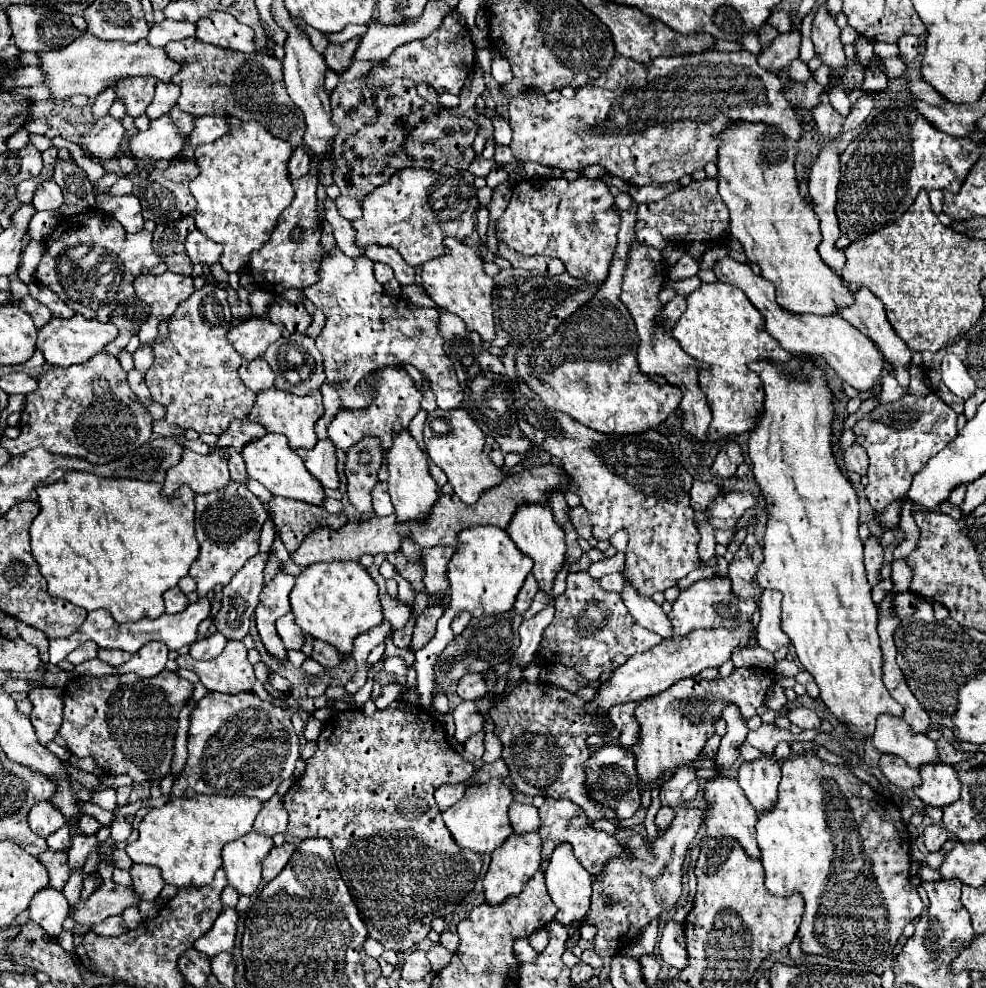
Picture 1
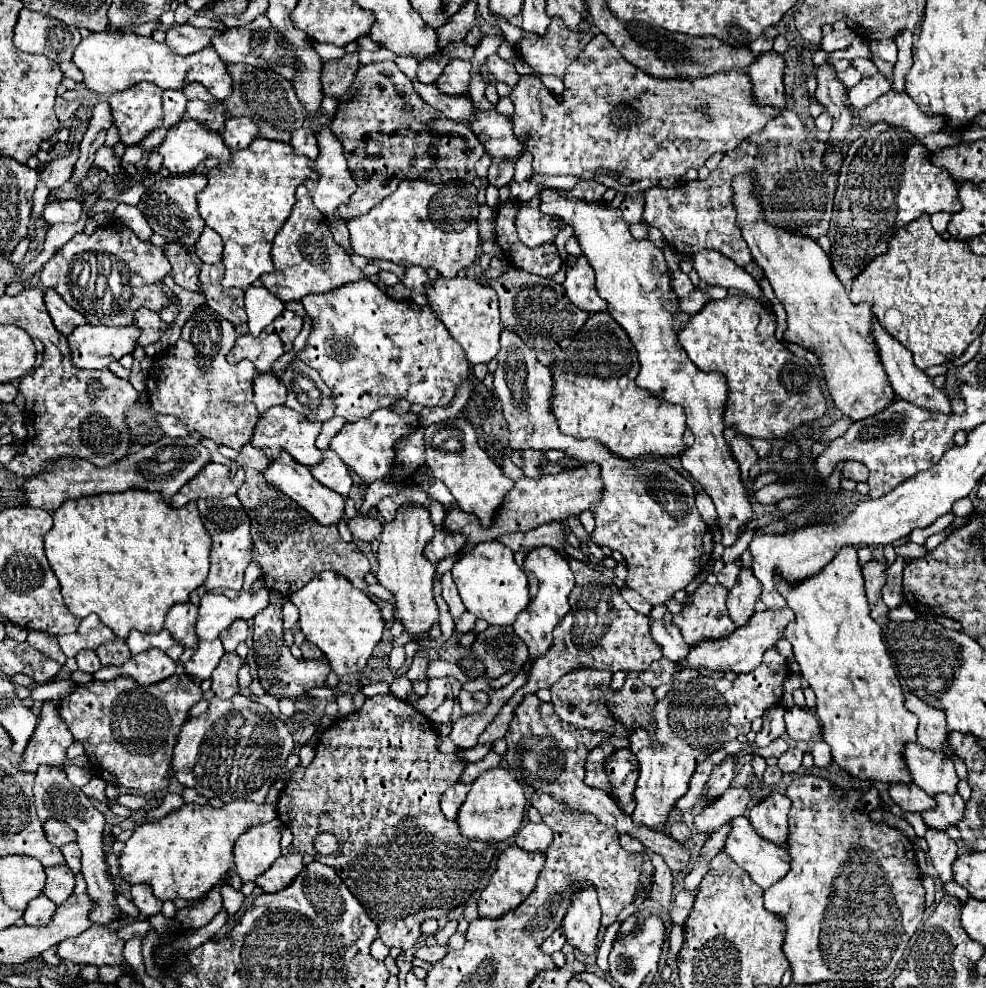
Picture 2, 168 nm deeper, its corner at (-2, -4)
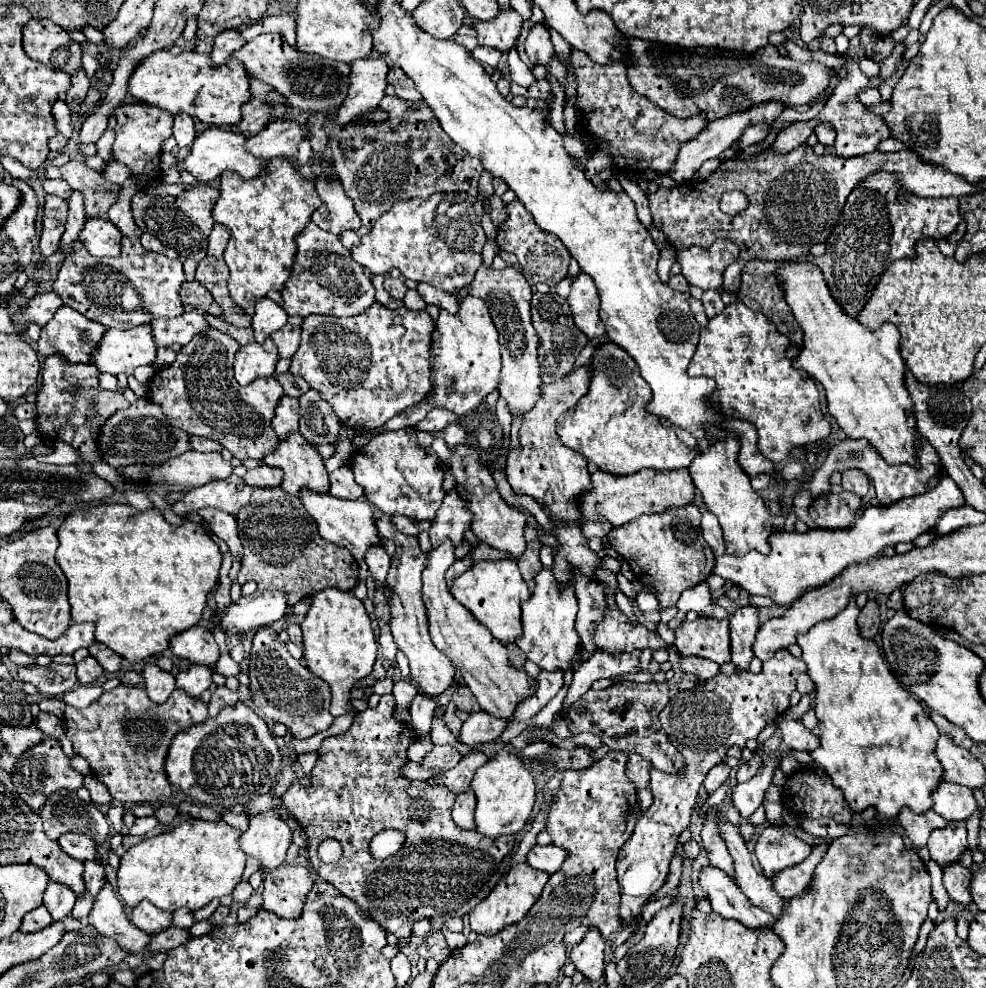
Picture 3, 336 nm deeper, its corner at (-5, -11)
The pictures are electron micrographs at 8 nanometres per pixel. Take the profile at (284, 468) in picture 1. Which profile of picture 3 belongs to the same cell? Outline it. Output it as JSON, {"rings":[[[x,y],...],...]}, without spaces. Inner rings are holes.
{"rings":[[[302,488],[298,498],[306,506],[308,514],[316,520],[320,536],[324,540],[332,542],[332,544],[346,546],[356,560],[364,558],[370,544],[380,542],[376,522],[372,518],[372,506],[368,502],[364,502],[364,500],[356,500],[356,502],[340,500],[340,498],[332,498],[330,494],[320,494],[320,492],[314,492],[314,490],[308,490],[308,488]]]}

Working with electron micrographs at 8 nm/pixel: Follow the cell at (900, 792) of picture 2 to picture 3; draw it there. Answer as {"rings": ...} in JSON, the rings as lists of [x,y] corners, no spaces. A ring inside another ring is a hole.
{"rings":[[[902,808],[900,810],[900,824],[902,824],[902,828],[904,828],[904,832],[906,832],[906,836],[914,842],[914,846],[918,846],[918,848],[922,848],[924,844],[926,844],[926,840],[928,840],[928,836],[930,836],[930,832],[934,830],[934,828],[944,828],[948,822],[940,816],[940,814],[936,814],[934,810],[928,810],[928,812],[924,812],[924,814],[916,814],[916,812],[912,812],[910,808]]]}

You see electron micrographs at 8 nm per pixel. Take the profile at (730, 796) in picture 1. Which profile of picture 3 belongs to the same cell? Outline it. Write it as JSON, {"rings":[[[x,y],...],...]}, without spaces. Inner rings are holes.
{"rings":[[[822,842],[822,844],[814,846],[812,854],[810,854],[804,862],[794,864],[794,866],[790,866],[790,868],[786,868],[786,870],[776,872],[776,874],[770,878],[772,888],[776,890],[776,894],[782,896],[784,900],[802,894],[802,892],[808,888],[808,880],[812,878],[812,872],[814,872],[814,868],[816,868],[816,864],[824,858],[826,848],[828,848],[828,844]]]}

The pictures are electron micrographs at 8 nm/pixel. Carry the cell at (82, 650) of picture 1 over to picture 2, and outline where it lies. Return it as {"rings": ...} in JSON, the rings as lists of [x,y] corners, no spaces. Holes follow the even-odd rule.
{"rings":[[[80,651],[75,658],[78,669],[83,672],[95,673],[97,669],[101,669],[101,663],[95,651]]]}

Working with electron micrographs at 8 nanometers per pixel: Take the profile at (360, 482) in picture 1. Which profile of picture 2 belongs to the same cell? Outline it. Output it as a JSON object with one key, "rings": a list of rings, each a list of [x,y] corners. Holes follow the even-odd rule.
{"rings":[[[359,515],[359,517],[361,517],[361,521],[347,521],[347,527],[355,539],[371,543],[373,539],[377,539],[381,535],[383,525],[381,525],[381,521],[373,519],[373,517],[367,517],[367,515]]]}

